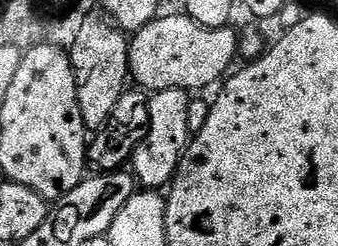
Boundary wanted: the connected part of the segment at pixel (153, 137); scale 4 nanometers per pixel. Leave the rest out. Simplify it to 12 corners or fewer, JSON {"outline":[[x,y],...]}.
{"outline":[[190,92],[150,98],[149,135],[131,158],[136,182],[166,188],[190,144]]}

